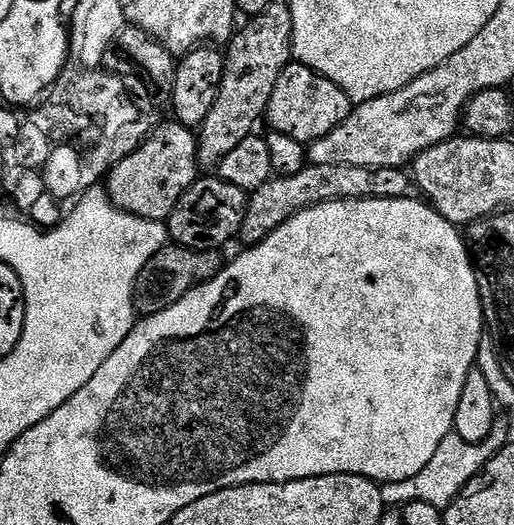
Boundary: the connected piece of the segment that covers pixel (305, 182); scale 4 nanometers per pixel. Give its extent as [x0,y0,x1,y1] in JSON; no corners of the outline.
[240,165,414,245]

